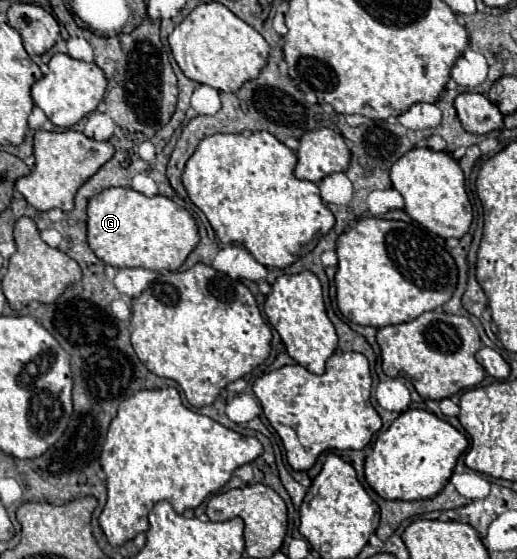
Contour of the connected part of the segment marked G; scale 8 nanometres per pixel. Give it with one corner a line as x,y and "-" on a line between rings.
107,188
89,200
87,242
97,258
117,268
177,270
199,242
193,216
165,196
145,196
133,188

